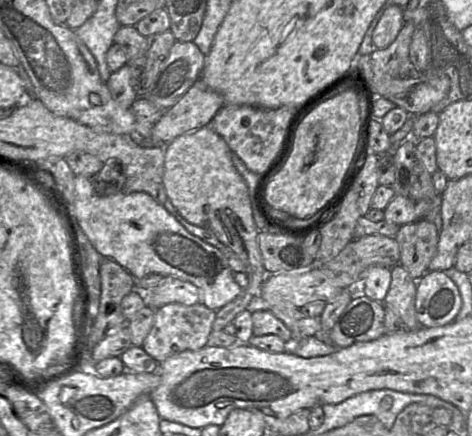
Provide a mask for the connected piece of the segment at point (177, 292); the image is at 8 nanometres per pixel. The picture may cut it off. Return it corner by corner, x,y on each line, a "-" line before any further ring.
165,276
156,287
140,292
145,306
155,310
169,303
183,305
200,303
199,289
192,283
174,276

